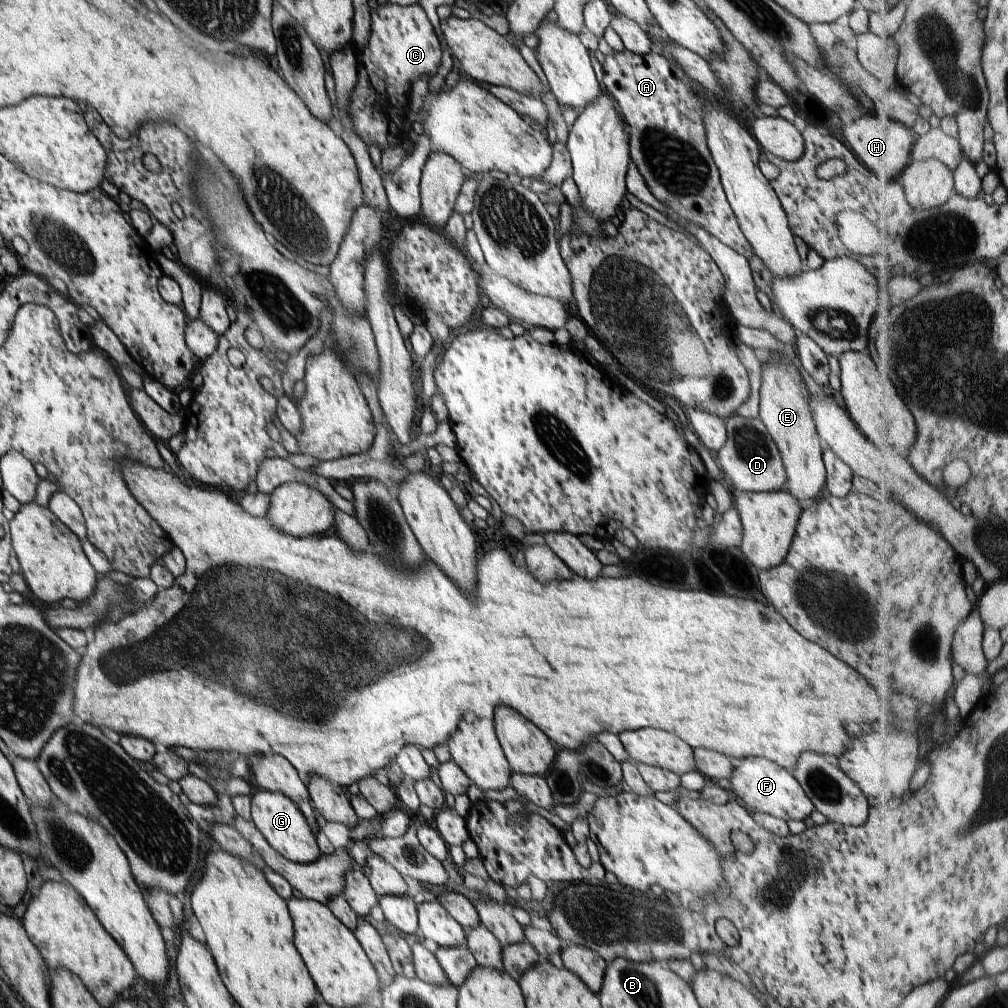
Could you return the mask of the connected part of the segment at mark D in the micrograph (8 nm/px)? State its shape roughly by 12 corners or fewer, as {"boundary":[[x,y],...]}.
{"boundary":[[730,415],[720,470],[736,494],[782,490],[787,472],[760,417]]}

